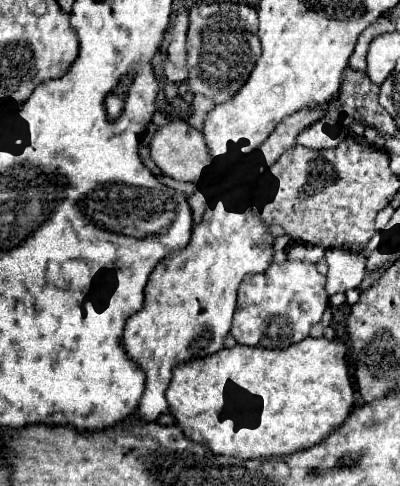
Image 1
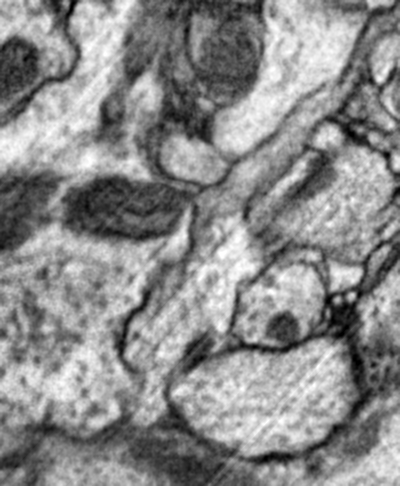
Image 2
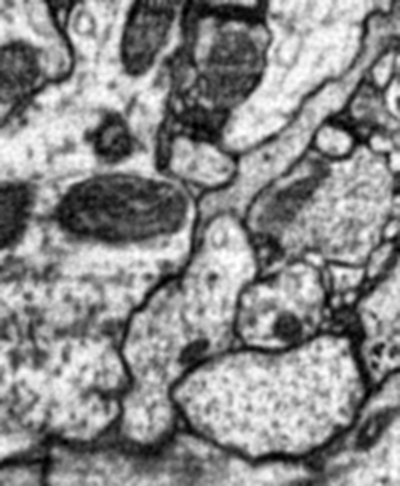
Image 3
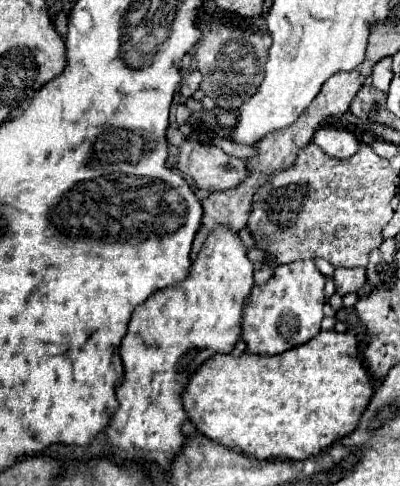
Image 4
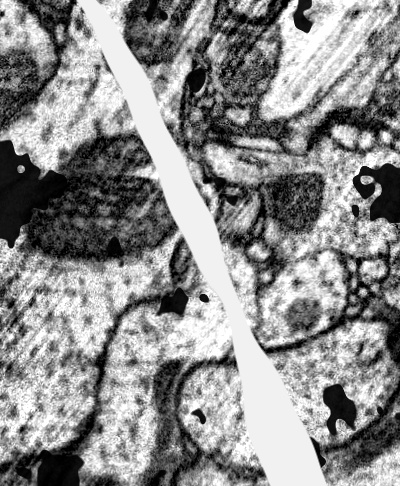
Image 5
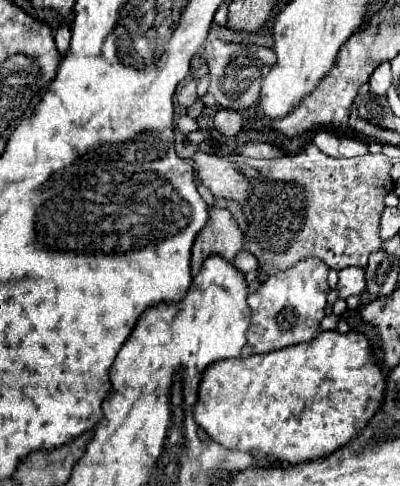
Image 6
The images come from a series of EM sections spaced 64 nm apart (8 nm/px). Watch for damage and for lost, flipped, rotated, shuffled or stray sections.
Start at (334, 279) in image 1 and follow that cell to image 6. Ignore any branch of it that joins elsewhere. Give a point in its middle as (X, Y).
(352, 280)

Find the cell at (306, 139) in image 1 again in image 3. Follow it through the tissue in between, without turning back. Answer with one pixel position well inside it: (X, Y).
(331, 139)

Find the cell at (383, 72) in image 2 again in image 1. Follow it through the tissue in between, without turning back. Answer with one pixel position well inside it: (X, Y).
(388, 48)

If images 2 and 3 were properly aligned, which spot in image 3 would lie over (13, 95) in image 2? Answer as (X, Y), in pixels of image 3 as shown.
(13, 95)

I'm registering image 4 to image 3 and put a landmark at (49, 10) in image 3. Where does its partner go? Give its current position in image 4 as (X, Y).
(49, 10)

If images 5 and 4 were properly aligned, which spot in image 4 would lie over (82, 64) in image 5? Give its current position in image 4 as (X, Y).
(88, 61)

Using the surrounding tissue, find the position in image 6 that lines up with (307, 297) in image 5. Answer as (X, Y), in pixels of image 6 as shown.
(292, 305)

